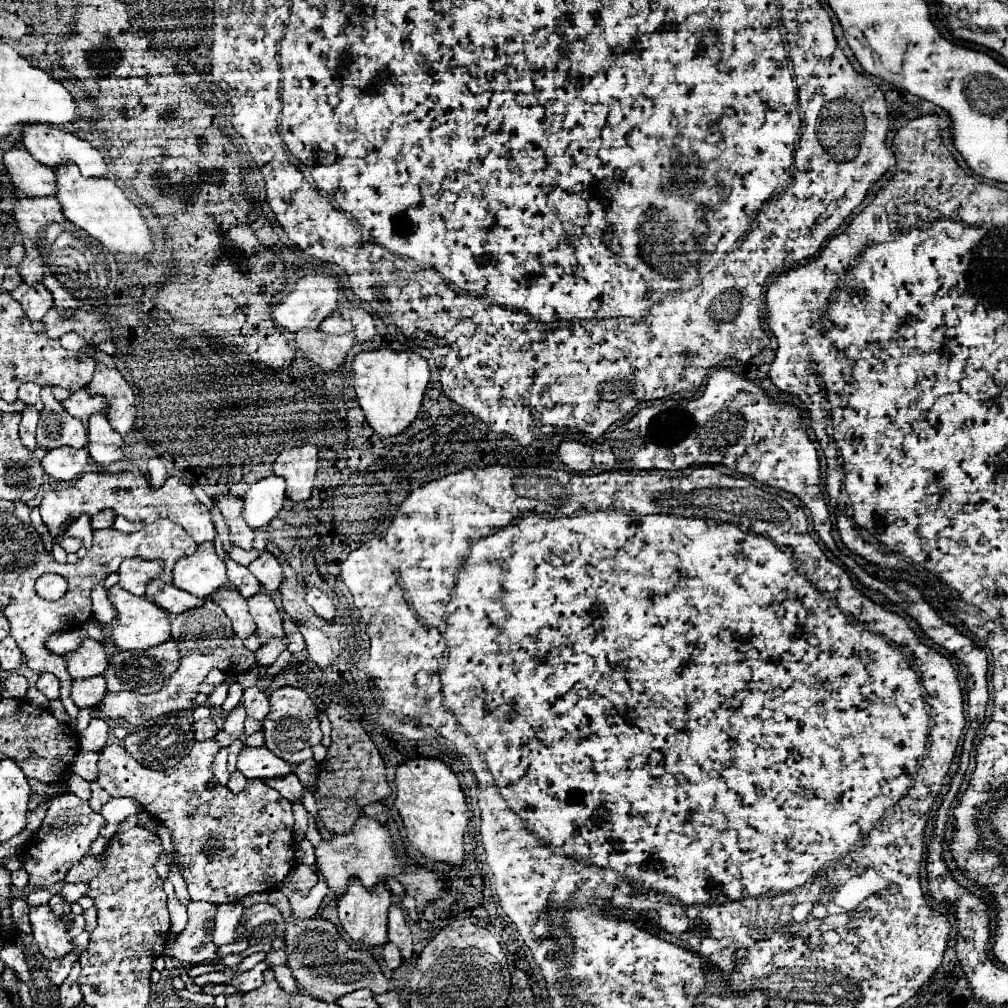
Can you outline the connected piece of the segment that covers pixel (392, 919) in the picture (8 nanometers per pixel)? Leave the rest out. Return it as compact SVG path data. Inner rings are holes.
M395 904L389 908L389 940L399 946L405 962L411 960L413 936L411 936L411 930L407 926L403 910L399 906L395 906Z

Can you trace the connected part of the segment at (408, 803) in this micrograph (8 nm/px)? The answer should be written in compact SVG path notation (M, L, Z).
M413 758L395 770L395 784L395 808L403 818L411 846L429 860L459 866L465 856L463 834L469 814L457 775L439 758Z

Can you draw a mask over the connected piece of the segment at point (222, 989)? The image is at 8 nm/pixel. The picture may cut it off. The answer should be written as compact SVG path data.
M205 984L203 986L203 994L211 994L211 996L219 996L219 994L229 996L229 994L235 994L235 992L237 990L229 984Z

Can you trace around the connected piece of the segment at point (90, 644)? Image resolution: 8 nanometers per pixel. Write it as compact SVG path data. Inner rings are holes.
M85 638L77 650L65 654L65 662L71 678L89 678L105 672L107 656L97 640Z

